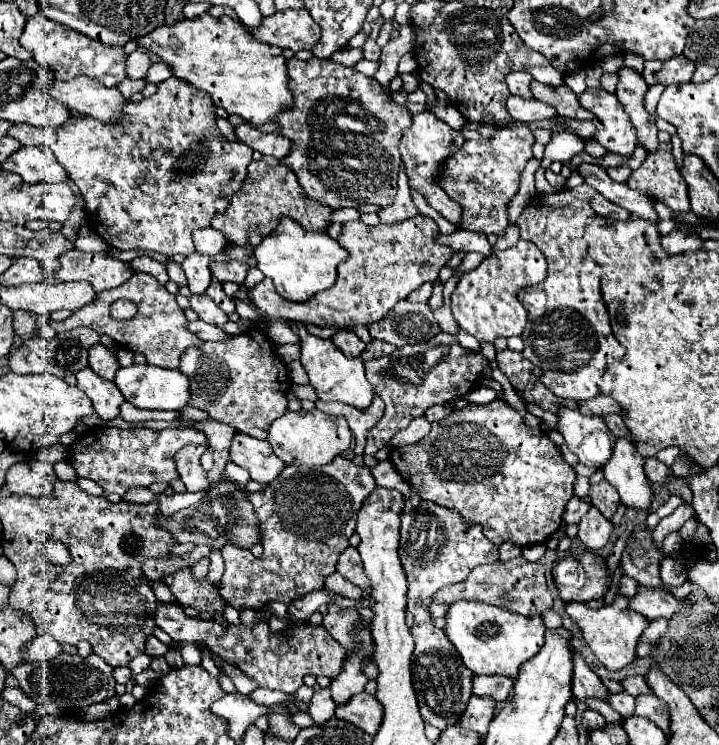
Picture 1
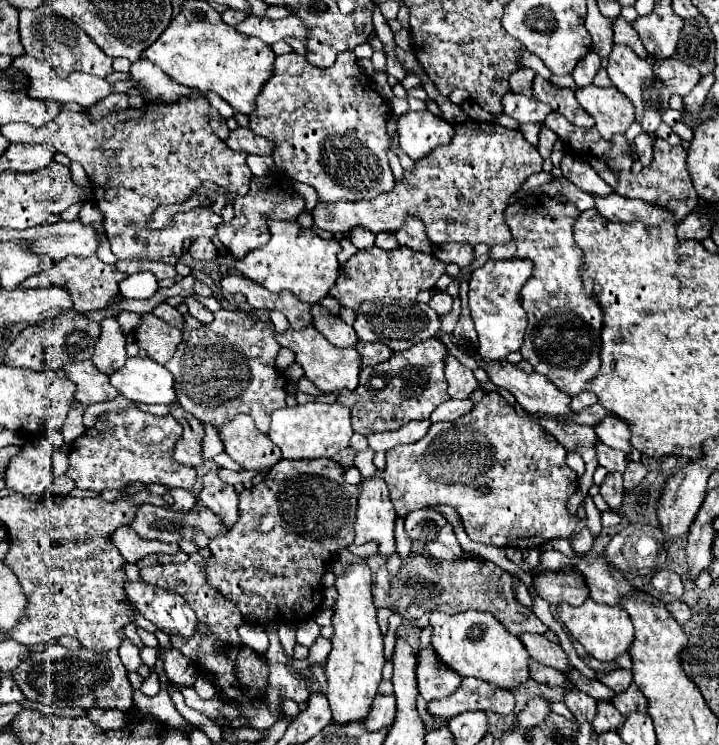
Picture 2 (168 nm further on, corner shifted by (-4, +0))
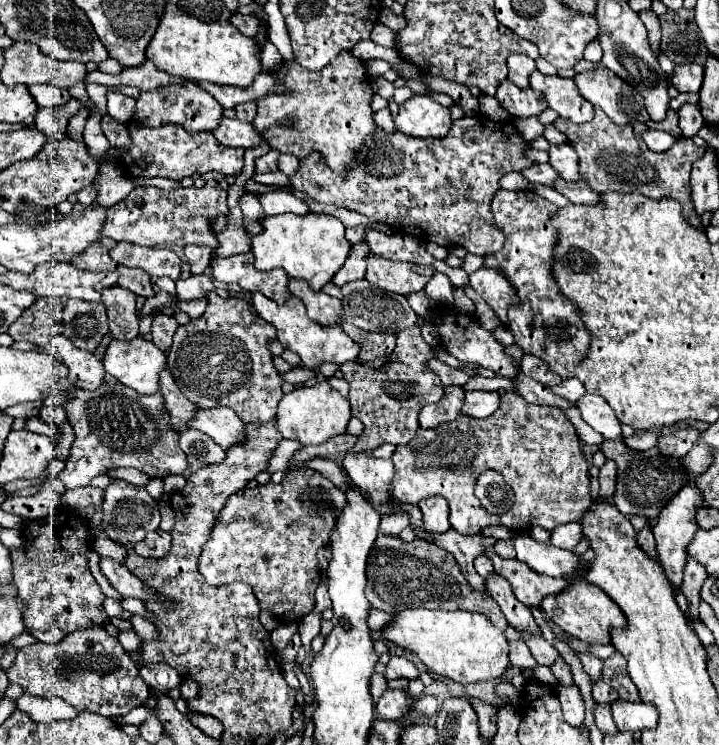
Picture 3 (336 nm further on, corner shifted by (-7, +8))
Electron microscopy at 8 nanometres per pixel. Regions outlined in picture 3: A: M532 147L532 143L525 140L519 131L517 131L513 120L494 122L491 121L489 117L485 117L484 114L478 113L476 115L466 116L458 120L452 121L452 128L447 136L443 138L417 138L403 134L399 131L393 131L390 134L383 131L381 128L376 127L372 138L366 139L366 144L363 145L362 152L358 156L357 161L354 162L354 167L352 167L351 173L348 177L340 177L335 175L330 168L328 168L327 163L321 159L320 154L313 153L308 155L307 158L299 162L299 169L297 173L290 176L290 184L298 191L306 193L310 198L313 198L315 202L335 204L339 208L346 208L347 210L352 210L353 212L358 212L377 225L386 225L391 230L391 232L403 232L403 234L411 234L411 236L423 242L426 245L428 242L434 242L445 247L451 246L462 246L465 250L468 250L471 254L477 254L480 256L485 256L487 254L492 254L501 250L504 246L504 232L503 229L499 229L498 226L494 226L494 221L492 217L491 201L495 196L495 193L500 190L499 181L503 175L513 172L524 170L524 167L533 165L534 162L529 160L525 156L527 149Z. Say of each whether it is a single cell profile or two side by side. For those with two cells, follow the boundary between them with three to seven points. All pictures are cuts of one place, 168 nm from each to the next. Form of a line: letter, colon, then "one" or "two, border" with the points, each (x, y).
A: one

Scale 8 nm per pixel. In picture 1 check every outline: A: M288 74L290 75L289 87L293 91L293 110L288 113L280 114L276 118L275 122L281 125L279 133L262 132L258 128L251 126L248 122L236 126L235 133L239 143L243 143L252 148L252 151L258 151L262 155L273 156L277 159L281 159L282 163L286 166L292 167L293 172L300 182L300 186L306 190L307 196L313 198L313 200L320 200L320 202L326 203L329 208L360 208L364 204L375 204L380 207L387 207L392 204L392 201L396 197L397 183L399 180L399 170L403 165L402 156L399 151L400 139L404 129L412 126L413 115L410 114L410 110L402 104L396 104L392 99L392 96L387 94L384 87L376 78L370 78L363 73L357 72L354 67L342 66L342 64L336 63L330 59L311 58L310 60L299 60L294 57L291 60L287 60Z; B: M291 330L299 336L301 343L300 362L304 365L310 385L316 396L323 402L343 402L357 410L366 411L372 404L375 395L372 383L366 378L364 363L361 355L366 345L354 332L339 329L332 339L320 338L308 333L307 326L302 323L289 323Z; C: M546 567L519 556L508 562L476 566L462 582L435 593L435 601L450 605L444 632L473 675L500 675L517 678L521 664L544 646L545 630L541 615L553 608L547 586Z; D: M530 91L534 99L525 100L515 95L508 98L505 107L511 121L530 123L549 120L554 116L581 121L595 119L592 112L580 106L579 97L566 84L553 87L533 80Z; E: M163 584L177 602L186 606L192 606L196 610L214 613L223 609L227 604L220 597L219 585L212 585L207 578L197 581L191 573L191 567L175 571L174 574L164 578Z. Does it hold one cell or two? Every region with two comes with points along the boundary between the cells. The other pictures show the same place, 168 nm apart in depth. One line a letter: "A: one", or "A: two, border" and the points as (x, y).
A: two, border (278, 133), (282, 133), (291, 142), (290, 152), (281, 159)
B: two, border (331, 339), (345, 355), (360, 359)
C: two, border (450, 605), (459, 599), (473, 599), (486, 601), (524, 615), (540, 615)
D: two, border (534, 99), (547, 103), (557, 115)
E: one

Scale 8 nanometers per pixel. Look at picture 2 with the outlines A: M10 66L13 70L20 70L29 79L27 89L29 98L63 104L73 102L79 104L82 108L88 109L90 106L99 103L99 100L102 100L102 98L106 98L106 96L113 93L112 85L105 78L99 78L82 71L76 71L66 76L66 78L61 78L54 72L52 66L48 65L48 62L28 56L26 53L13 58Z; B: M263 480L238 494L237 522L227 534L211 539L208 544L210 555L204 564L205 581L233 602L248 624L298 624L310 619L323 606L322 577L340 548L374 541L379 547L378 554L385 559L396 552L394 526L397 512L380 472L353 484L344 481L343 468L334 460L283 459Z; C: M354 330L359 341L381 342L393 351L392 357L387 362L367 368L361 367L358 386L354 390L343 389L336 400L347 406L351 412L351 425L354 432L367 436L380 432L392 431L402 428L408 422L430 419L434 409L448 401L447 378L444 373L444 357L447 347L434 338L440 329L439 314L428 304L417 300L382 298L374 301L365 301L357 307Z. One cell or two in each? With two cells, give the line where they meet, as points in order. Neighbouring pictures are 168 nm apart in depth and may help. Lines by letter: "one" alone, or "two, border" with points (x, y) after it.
A: one
B: two, border (359, 484), (359, 493), (354, 512), (353, 542)
C: two, border (433, 337), (427, 337), (404, 349), (393, 351)

